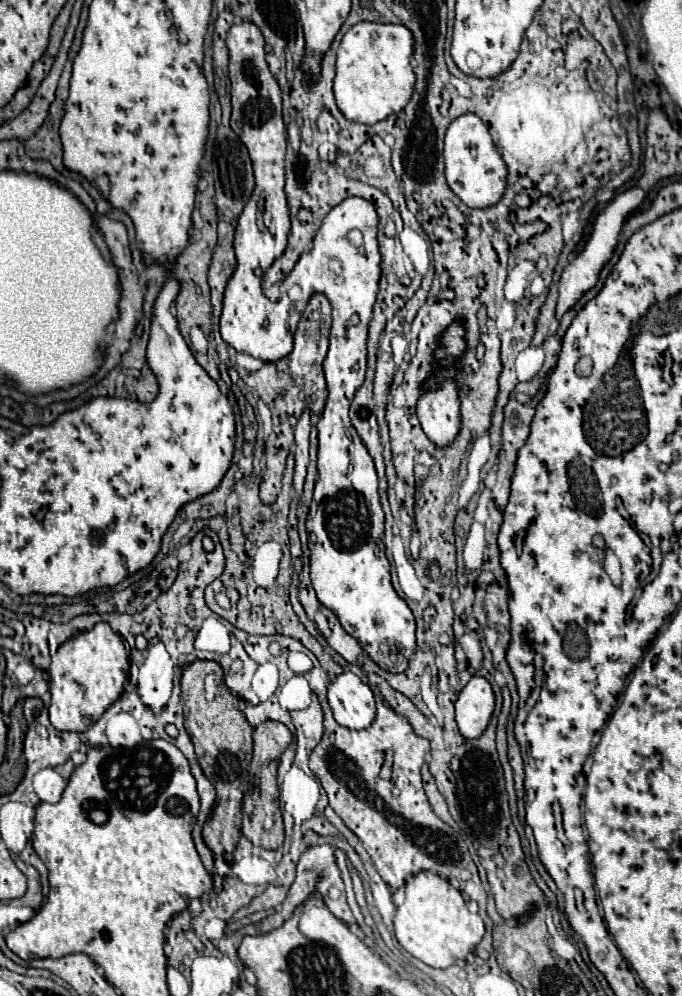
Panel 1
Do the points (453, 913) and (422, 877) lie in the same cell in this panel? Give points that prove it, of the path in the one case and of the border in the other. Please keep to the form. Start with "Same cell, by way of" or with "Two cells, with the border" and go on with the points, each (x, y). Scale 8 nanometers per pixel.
Same cell, by way of (438, 899)

